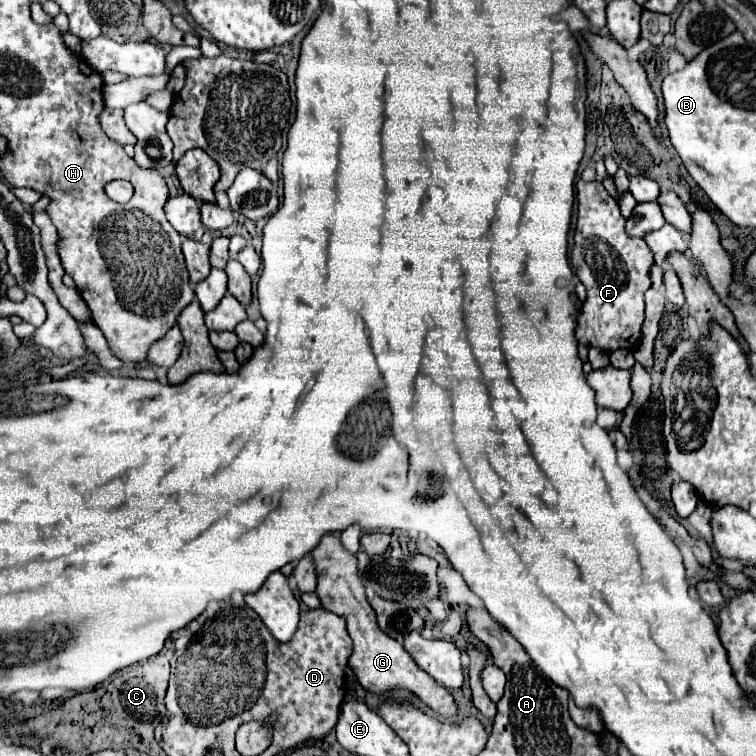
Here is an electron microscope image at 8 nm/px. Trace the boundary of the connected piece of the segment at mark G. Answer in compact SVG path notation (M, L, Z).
M326 535L310 555L314 557L314 563L316 563L316 573L318 573L316 593L322 601L322 607L332 611L334 615L344 617L348 623L348 635L352 637L352 643L354 643L348 667L354 669L358 683L376 695L382 695L394 687L410 689L414 695L418 695L428 707L432 707L440 715L444 715L444 717L456 715L456 703L454 703L450 691L444 689L442 685L438 685L428 673L418 669L418 665L402 649L402 645L380 631L374 609L370 607L364 585L358 577L358 569L356 569L358 559L350 551L344 549L340 539L336 535Z

